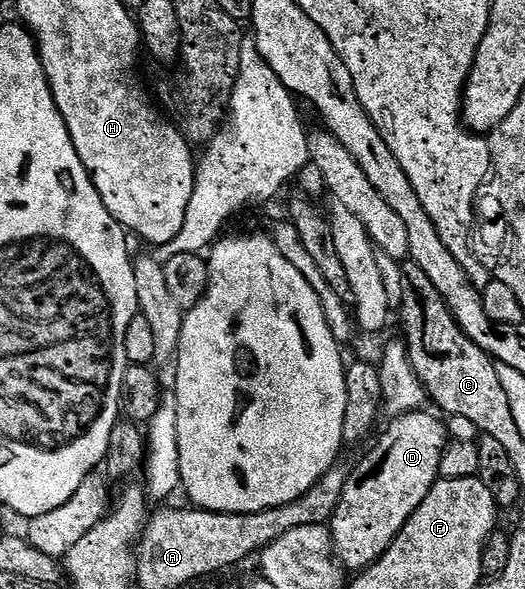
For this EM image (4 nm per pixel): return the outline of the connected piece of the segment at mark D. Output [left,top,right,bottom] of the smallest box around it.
[330,410,450,573]

